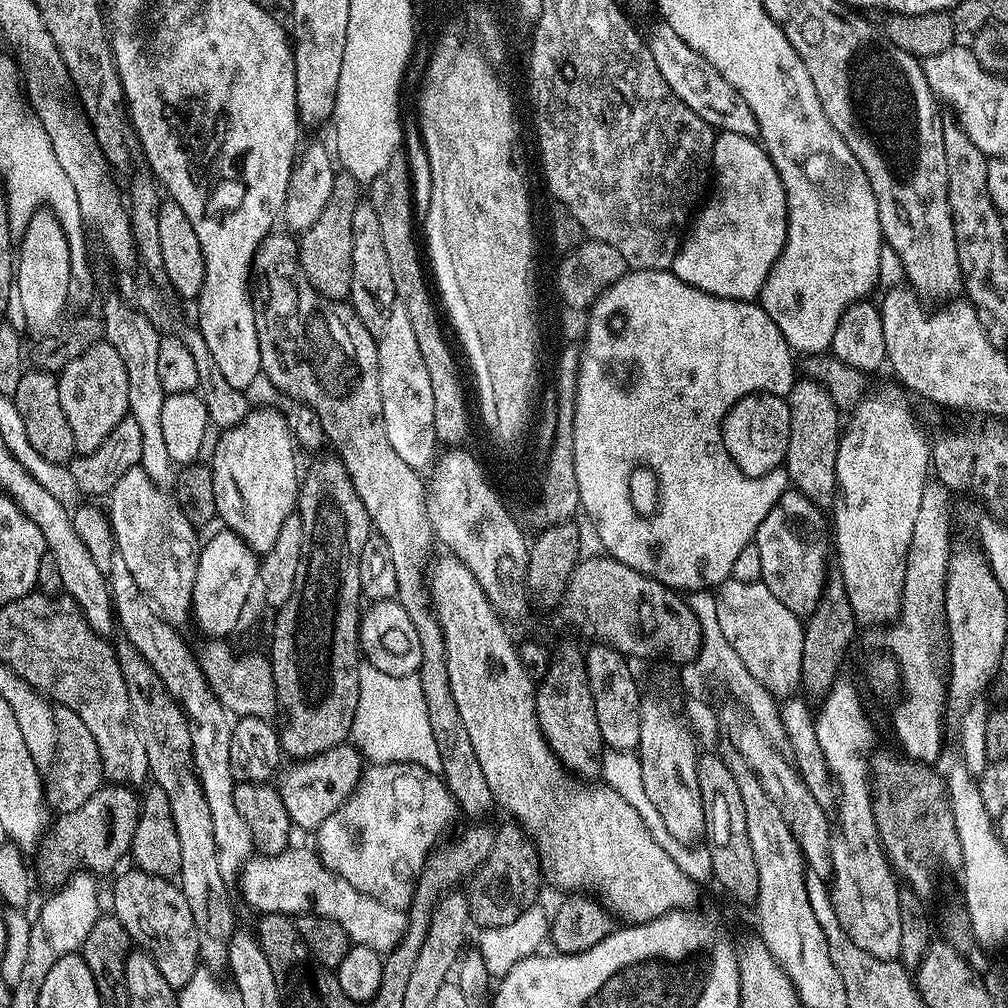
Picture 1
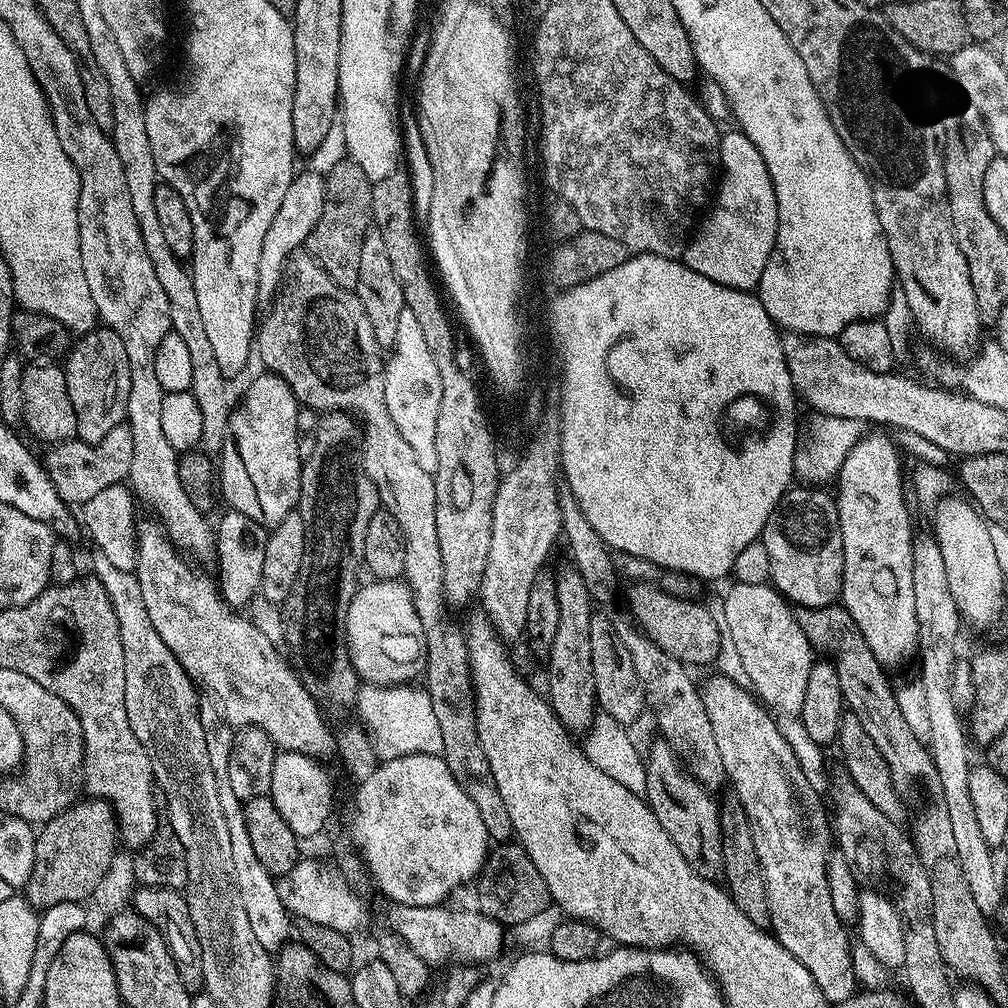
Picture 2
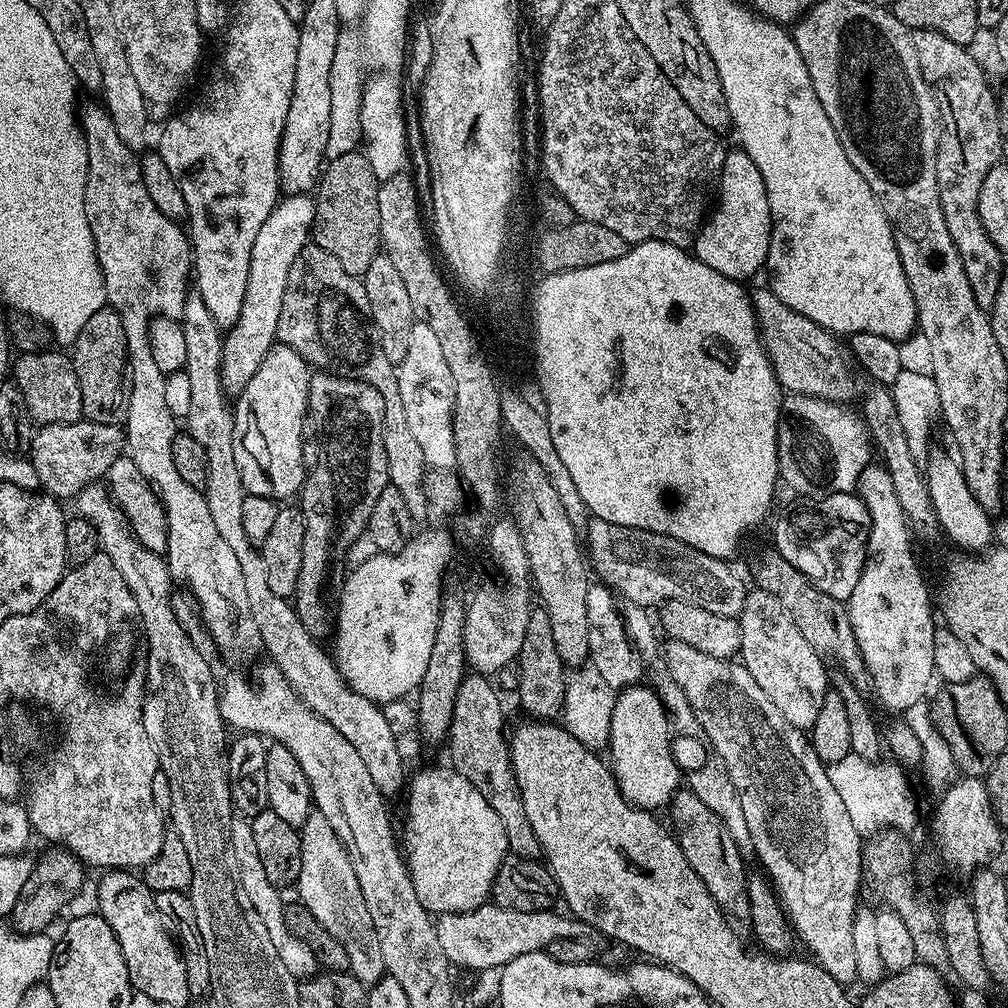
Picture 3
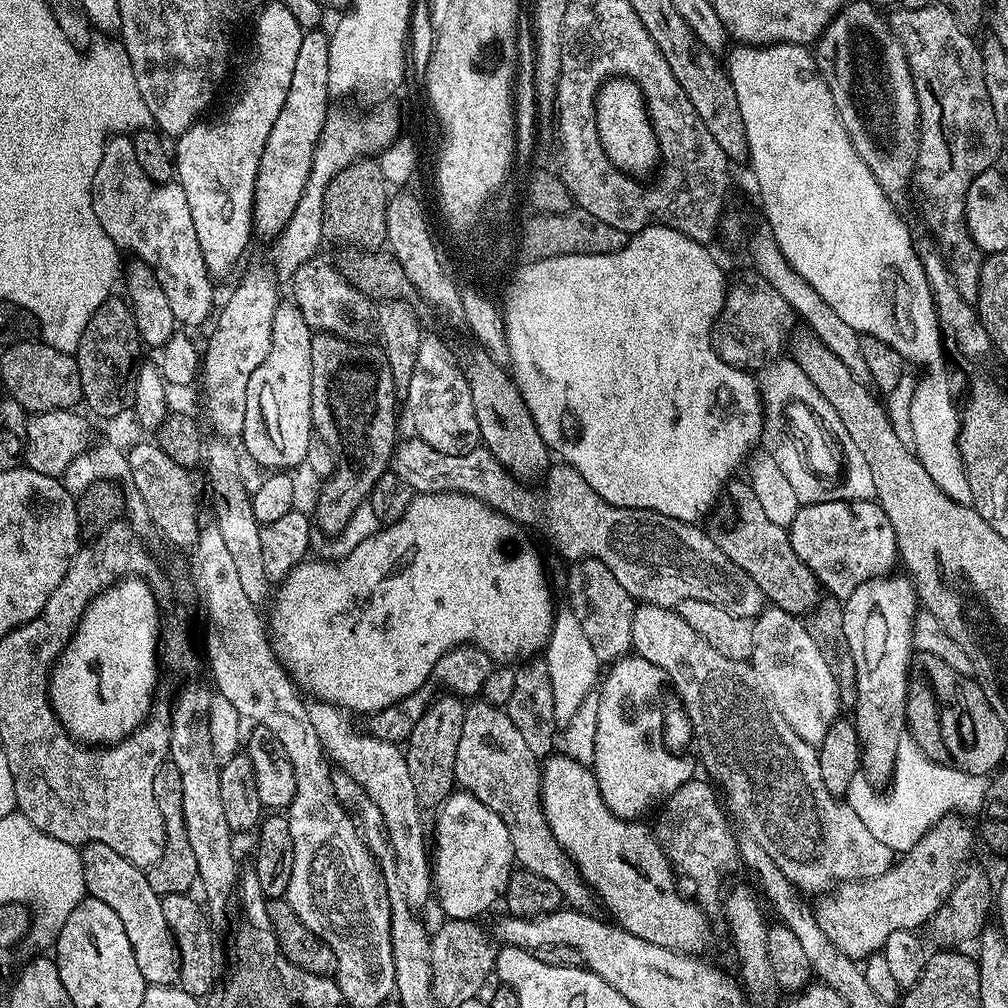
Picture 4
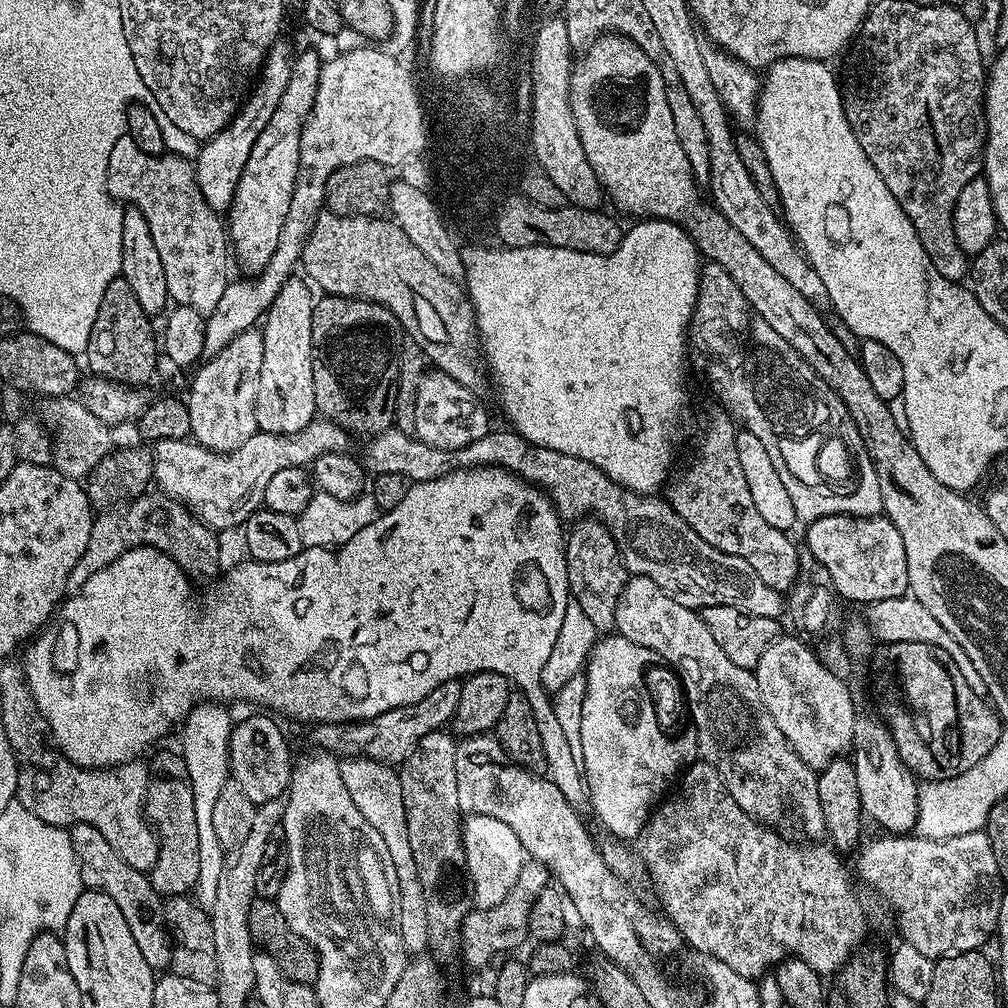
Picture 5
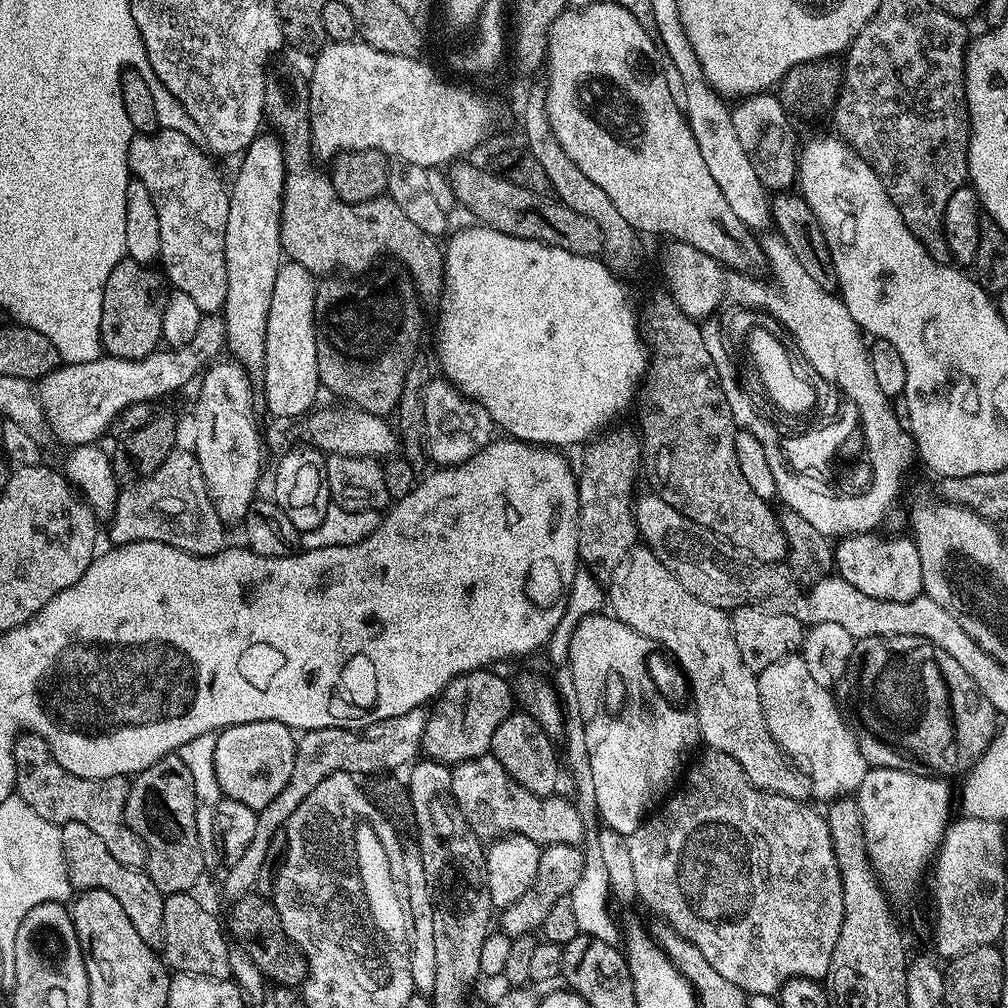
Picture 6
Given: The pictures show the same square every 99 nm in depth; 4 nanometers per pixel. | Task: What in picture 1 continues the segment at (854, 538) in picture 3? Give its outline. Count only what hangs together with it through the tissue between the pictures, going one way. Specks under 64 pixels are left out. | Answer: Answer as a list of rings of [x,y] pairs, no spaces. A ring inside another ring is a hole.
[[[789,490],[774,502],[770,514],[762,518],[756,531],[754,549],[760,559],[759,579],[796,616],[807,618],[822,598],[830,567],[830,532],[821,509],[802,493]],[[825,528],[825,529],[824,529]],[[829,560],[829,561],[828,561]]]

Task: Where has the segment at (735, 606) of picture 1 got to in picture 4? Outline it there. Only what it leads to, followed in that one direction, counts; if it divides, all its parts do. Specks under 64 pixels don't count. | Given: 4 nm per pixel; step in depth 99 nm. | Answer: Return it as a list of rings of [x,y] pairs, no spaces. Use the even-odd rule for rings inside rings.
[[[765,607],[752,625],[752,654],[750,657],[752,671],[775,715],[782,721],[784,727],[794,730],[802,742],[819,746],[822,738],[826,738],[826,730],[841,715],[842,705],[838,686],[834,682],[834,674],[826,667],[826,661],[818,646],[814,646],[814,638],[810,638],[803,619],[791,616],[786,610]]]

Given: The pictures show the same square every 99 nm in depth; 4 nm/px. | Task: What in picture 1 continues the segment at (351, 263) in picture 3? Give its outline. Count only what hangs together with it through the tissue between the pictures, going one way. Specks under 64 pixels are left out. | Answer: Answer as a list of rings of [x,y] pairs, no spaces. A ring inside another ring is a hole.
[[[341,171],[334,178],[334,190],[330,190],[330,202],[318,214],[318,222],[314,222],[303,232],[299,233],[298,243],[300,246],[300,265],[304,271],[304,276],[318,290],[320,296],[326,297],[327,300],[347,301],[350,297],[350,274],[352,273],[352,259],[350,250],[354,246],[354,210],[362,202],[360,196],[361,181],[356,180],[346,171]]]

